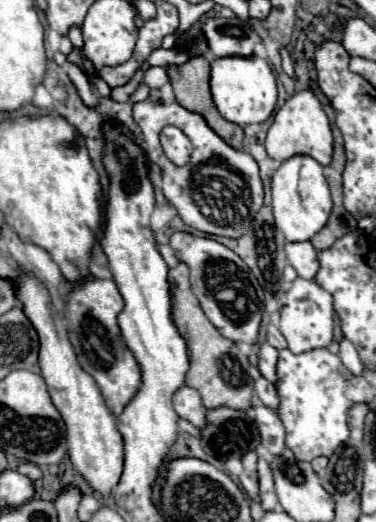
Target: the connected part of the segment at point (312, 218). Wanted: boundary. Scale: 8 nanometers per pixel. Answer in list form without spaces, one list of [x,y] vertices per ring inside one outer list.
[[[298,154],[282,162],[272,176],[274,220],[276,220],[276,228],[280,228],[280,232],[288,242],[310,240],[316,232],[324,228],[324,224],[328,221],[332,200],[330,200],[328,182],[322,170],[324,168],[316,160],[312,160],[312,156]]]

